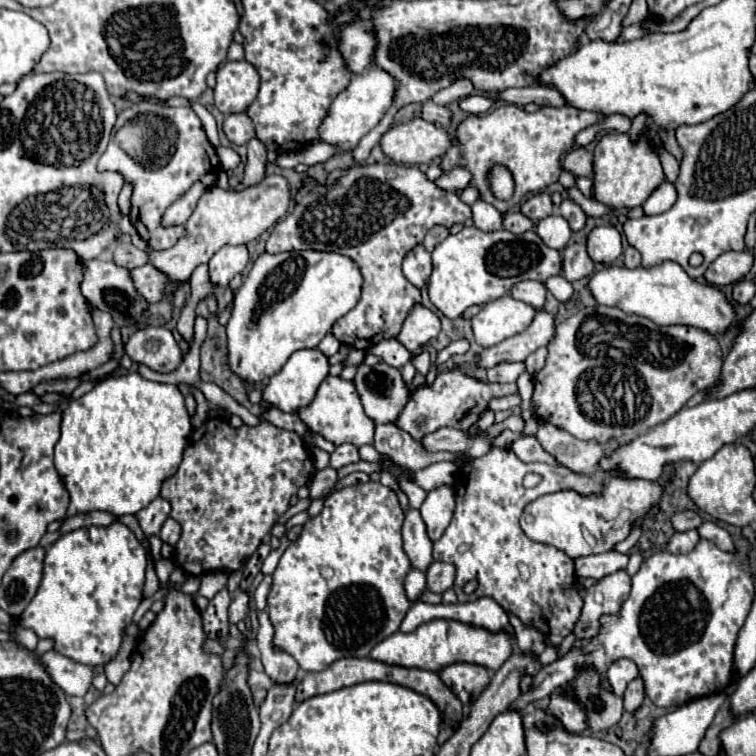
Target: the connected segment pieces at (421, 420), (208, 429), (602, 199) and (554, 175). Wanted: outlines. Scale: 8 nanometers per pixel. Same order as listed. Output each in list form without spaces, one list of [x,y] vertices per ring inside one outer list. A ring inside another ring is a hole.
[[[452,369],[446,373],[438,373],[432,387],[420,387],[414,389],[410,395],[410,403],[398,417],[398,427],[408,431],[416,441],[418,435],[426,435],[426,431],[436,431],[438,427],[452,427],[452,429],[468,429],[474,425],[480,417],[480,413],[488,407],[488,401],[492,397],[504,397],[518,393],[516,383],[482,383],[468,375],[464,375],[460,369]]]
[[[228,419],[204,421],[198,429],[194,429],[176,473],[168,477],[160,489],[160,497],[164,497],[172,507],[170,517],[178,519],[182,525],[182,537],[174,545],[174,563],[196,577],[212,571],[240,569],[240,565],[270,533],[276,519],[290,507],[290,499],[296,491],[310,481],[312,473],[312,457],[302,437],[294,431],[278,429],[268,421],[262,421],[258,427],[242,425],[240,429],[234,429]]]
[[[624,133],[604,135],[594,149],[594,195],[592,199],[612,209],[630,209],[642,205],[648,195],[666,179],[660,159],[650,145],[650,137],[644,133],[638,143],[632,143]]]
[[[502,105],[488,113],[468,115],[458,125],[454,135],[456,143],[442,157],[440,169],[442,173],[450,173],[454,167],[468,169],[472,173],[470,187],[478,189],[480,199],[494,205],[500,213],[506,213],[516,207],[526,195],[540,193],[544,187],[556,183],[562,173],[562,157],[574,149],[574,135],[602,119],[604,115],[582,111],[570,105],[560,109],[540,107],[536,113],[526,113],[524,107],[518,105]],[[496,163],[506,165],[514,175],[516,191],[508,201],[498,201],[488,187],[488,171],[490,165]]]

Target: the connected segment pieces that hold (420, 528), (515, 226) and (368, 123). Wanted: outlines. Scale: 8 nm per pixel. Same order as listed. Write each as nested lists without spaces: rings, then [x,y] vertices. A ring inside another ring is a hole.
[[[418,509],[406,511],[406,521],[402,525],[404,551],[414,569],[426,571],[432,563],[432,541],[426,533],[426,523],[420,517]]]
[[[514,211],[514,213],[506,213],[504,215],[504,221],[502,221],[502,227],[506,231],[514,231],[514,233],[524,233],[524,231],[530,231],[534,227],[534,223],[522,215],[520,211]]]
[[[372,67],[366,73],[356,75],[350,81],[350,85],[332,101],[328,115],[318,127],[316,141],[334,145],[338,151],[352,151],[360,143],[360,139],[378,125],[382,115],[392,105],[392,97],[394,97],[394,79],[390,79],[386,71],[378,71],[376,67]]]

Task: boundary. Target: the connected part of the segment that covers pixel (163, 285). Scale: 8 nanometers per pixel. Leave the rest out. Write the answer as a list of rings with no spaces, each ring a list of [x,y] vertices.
[[[146,263],[142,267],[136,267],[130,271],[134,275],[134,287],[138,287],[138,293],[148,303],[158,303],[174,295],[180,287],[184,287],[184,281],[172,281],[166,273],[158,271],[152,263]]]

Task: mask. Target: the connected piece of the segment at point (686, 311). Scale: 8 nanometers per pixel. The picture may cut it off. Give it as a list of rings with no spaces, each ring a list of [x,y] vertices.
[[[664,261],[648,269],[646,267],[628,269],[628,267],[610,265],[596,271],[590,277],[588,289],[596,299],[596,303],[618,307],[628,315],[646,317],[656,325],[690,325],[716,335],[716,333],[724,333],[734,321],[734,309],[726,301],[724,293],[716,287],[696,283],[674,261]]]

